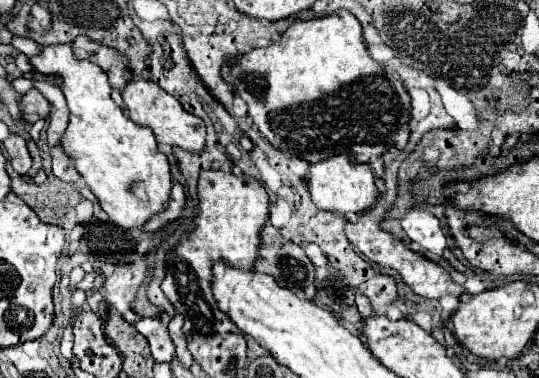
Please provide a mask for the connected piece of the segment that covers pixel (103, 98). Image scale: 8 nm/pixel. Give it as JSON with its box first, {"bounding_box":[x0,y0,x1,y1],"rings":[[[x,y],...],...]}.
{"bounding_box":[30,44,172,230],"rings":[[[68,44],[42,46],[40,56],[32,58],[30,64],[42,74],[62,76],[62,92],[70,108],[70,122],[62,146],[74,158],[80,176],[96,194],[108,218],[124,230],[140,230],[152,216],[164,212],[172,190],[168,158],[158,152],[154,132],[134,124],[114,104],[106,72],[88,60],[78,60]]]}

